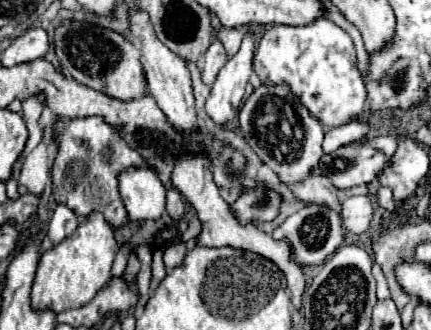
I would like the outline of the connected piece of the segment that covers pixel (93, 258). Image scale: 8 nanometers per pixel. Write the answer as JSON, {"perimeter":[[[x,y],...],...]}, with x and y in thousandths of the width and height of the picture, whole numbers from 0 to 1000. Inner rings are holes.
{"perimeter":[[[213,645],[200,676],[181,682],[181,694],[153,730],[97,767],[74,864],[74,930],[84,942],[121,936],[125,948],[144,948],[204,924],[255,852],[269,761],[274,742],[265,724],[265,694],[241,670],[237,645]]]}

